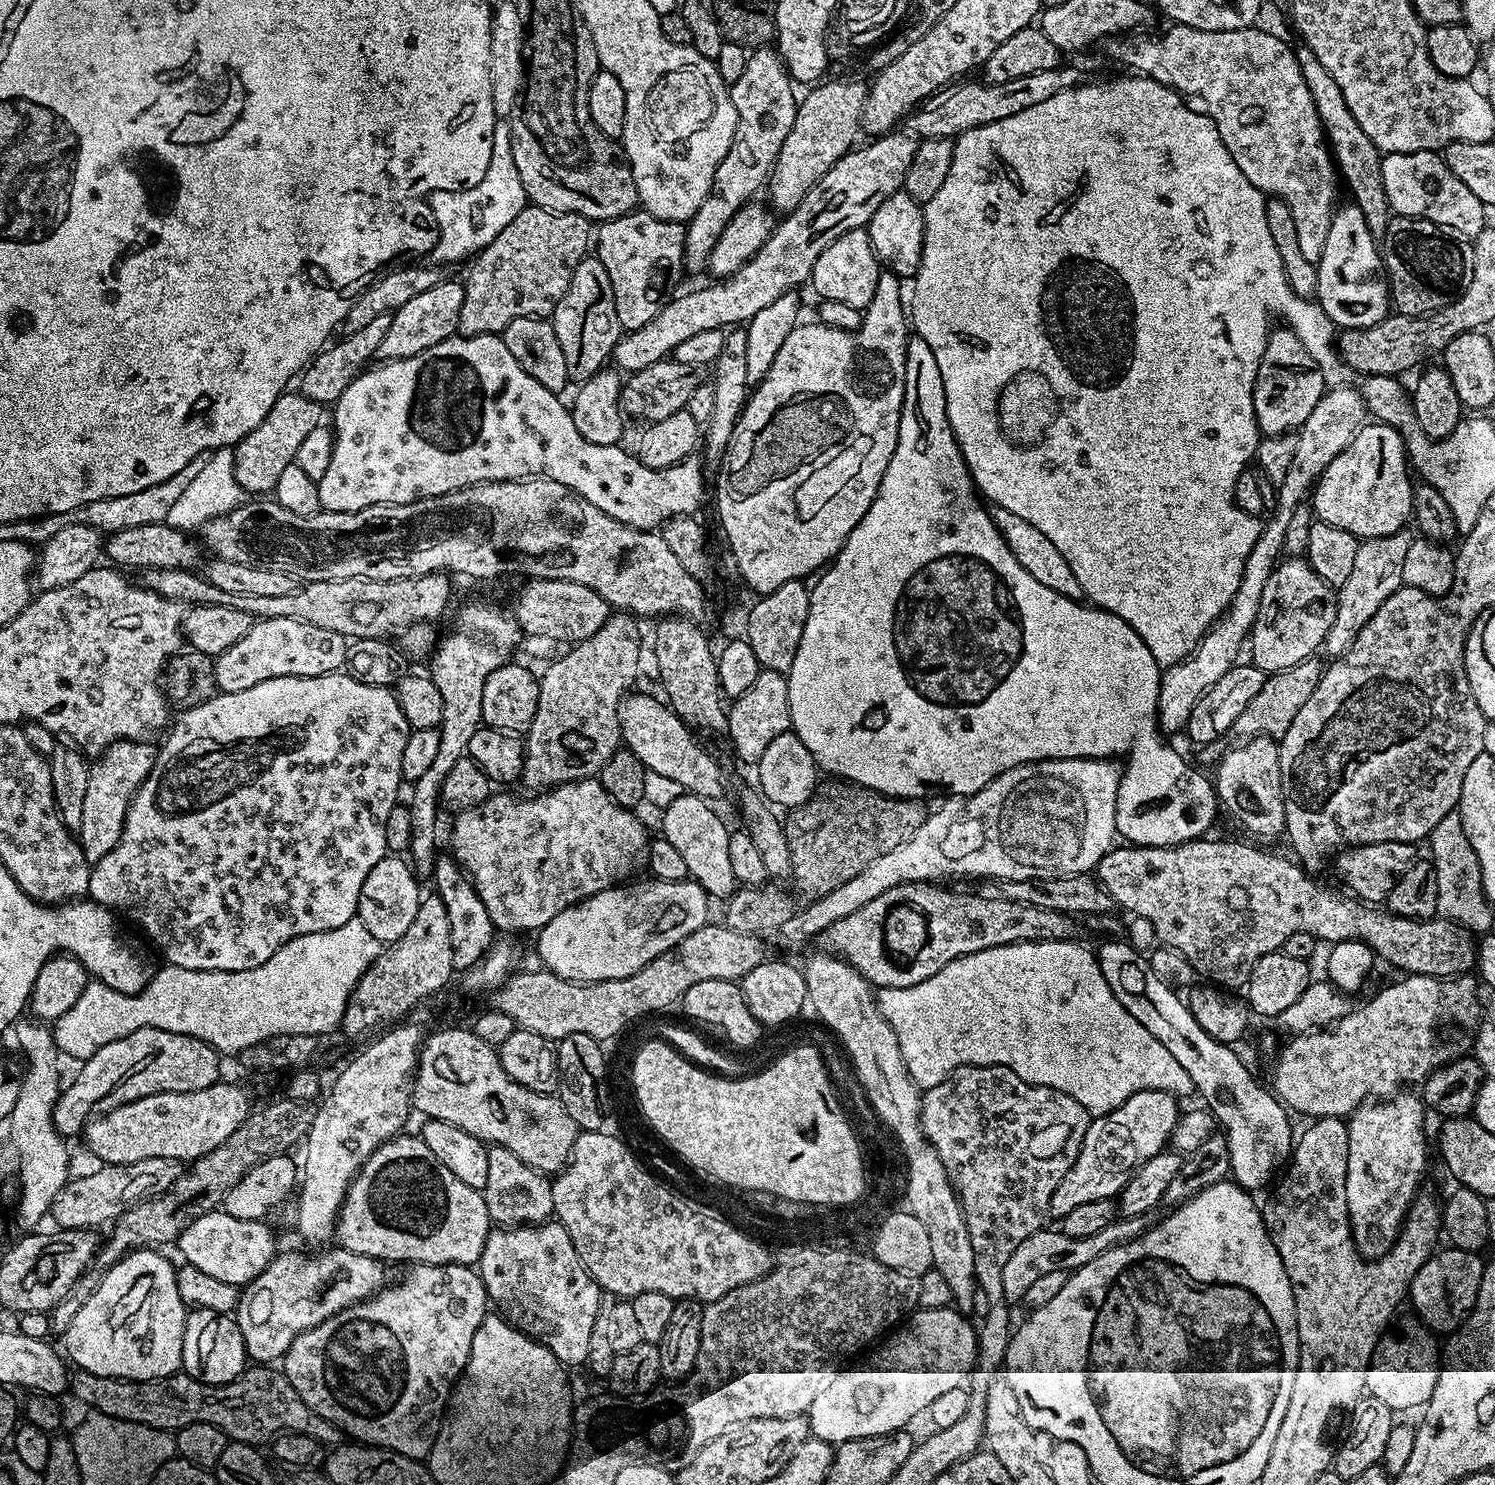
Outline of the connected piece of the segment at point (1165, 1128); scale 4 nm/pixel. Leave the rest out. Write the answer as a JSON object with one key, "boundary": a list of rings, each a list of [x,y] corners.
{"boundary":[[[1139,1092],[1122,1102],[1122,1106],[1113,1112],[1097,1115],[1088,1125],[1074,1166],[1066,1170],[1066,1178],[1058,1182],[1058,1190],[1054,1190],[1050,1198],[1049,1213],[1063,1218],[1070,1214],[1070,1210],[1086,1202],[1119,1197],[1122,1186],[1130,1182],[1132,1175],[1146,1161],[1154,1158],[1154,1154],[1169,1147],[1172,1132],[1182,1115],[1182,1108],[1176,1104],[1179,1104],[1177,1097],[1170,1092]]]}

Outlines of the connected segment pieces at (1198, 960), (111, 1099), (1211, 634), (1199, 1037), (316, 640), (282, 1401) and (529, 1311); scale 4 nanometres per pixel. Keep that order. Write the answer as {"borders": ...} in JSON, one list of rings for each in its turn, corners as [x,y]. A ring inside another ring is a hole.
{"borders":[[[[1201,838],[1191,840],[1185,844],[1177,844],[1174,848],[1142,848],[1133,846],[1133,848],[1113,847],[1112,851],[1106,853],[1094,869],[1094,875],[1105,890],[1112,895],[1113,903],[1117,909],[1125,908],[1128,912],[1133,912],[1136,916],[1141,916],[1146,923],[1152,924],[1152,928],[1156,931],[1156,936],[1161,945],[1166,948],[1178,950],[1186,958],[1186,962],[1190,962],[1190,966],[1194,966],[1197,977],[1206,979],[1213,985],[1219,986],[1224,990],[1240,990],[1245,987],[1250,978],[1250,970],[1254,970],[1254,966],[1258,962],[1258,958],[1266,958],[1266,954],[1278,952],[1283,949],[1286,938],[1290,938],[1290,934],[1298,934],[1305,932],[1316,937],[1317,941],[1324,942],[1328,940],[1329,945],[1337,944],[1343,940],[1364,940],[1366,946],[1370,946],[1373,952],[1381,961],[1385,960],[1388,964],[1393,964],[1396,968],[1401,968],[1401,973],[1410,976],[1438,976],[1441,978],[1455,978],[1471,973],[1476,968],[1476,950],[1478,940],[1473,933],[1469,932],[1463,925],[1452,920],[1441,918],[1433,918],[1430,920],[1410,920],[1395,916],[1392,912],[1385,910],[1380,906],[1369,906],[1363,900],[1351,895],[1345,894],[1343,891],[1335,892],[1332,888],[1323,888],[1320,884],[1315,884],[1313,877],[1295,859],[1287,860],[1284,856],[1271,856],[1268,852],[1263,852],[1260,848],[1255,848],[1252,844],[1243,844],[1240,840],[1208,840],[1209,838]]],[[[143,1028],[134,1030],[134,1034],[126,1034],[98,1050],[89,1060],[79,1065],[80,1073],[72,1080],[72,1085],[65,1087],[60,1100],[54,1106],[53,1124],[56,1131],[64,1138],[79,1137],[84,1125],[93,1116],[103,1116],[123,1104],[134,1102],[138,1098],[146,1098],[159,1092],[189,1092],[190,1090],[206,1090],[206,1086],[217,1083],[220,1076],[221,1053],[206,1042],[186,1034],[174,1034],[170,1030]]],[[[1332,386],[1325,391],[1318,406],[1314,406],[1310,418],[1306,418],[1304,425],[1295,433],[1298,447],[1294,449],[1294,459],[1286,469],[1286,478],[1282,478],[1276,489],[1276,507],[1271,509],[1270,515],[1263,521],[1258,542],[1254,542],[1254,550],[1246,554],[1240,585],[1228,611],[1209,628],[1203,640],[1186,659],[1177,664],[1169,664],[1163,669],[1156,707],[1156,719],[1161,733],[1183,733],[1198,698],[1202,698],[1202,694],[1206,694],[1206,690],[1210,690],[1210,686],[1214,686],[1214,682],[1218,682],[1218,678],[1222,678],[1222,674],[1226,674],[1226,670],[1230,670],[1241,659],[1240,647],[1243,644],[1245,647],[1246,641],[1251,637],[1252,627],[1258,618],[1258,602],[1262,602],[1262,590],[1266,587],[1266,578],[1270,578],[1281,559],[1286,529],[1294,510],[1305,503],[1316,487],[1316,480],[1322,470],[1326,470],[1326,466],[1330,466],[1330,462],[1334,462],[1334,458],[1338,458],[1338,454],[1342,454],[1342,450],[1350,446],[1354,434],[1364,427],[1368,415],[1369,411],[1364,405],[1359,387]]],[[[1108,938],[1096,952],[1096,961],[1102,970],[1102,978],[1106,978],[1106,986],[1122,1002],[1122,1006],[1190,1074],[1195,1095],[1201,1096],[1203,1102],[1218,1121],[1228,1137],[1230,1150],[1230,1176],[1235,1183],[1245,1190],[1260,1188],[1276,1171],[1289,1163],[1294,1147],[1294,1131],[1288,1121],[1290,1112],[1285,1105],[1267,1087],[1264,1088],[1252,1077],[1244,1060],[1230,1044],[1219,1044],[1202,1026],[1198,1026],[1198,1018],[1188,1008],[1185,997],[1177,989],[1171,988],[1158,974],[1150,970],[1147,959],[1144,960],[1124,940]]],[[[294,618],[257,619],[248,633],[214,660],[214,678],[220,692],[250,690],[258,682],[287,676],[325,676],[341,671],[348,662],[349,641],[334,630],[310,626]]],[[[252,1366],[229,1384],[203,1384],[183,1374],[143,1382],[119,1380],[116,1376],[76,1370],[70,1376],[70,1392],[86,1407],[93,1408],[93,1413],[124,1420],[127,1424],[144,1424],[161,1430],[179,1430],[188,1424],[213,1424],[233,1441],[253,1446],[259,1445],[259,1440],[271,1441],[277,1434],[299,1434],[319,1440],[325,1446],[339,1445],[340,1429],[314,1414],[283,1371],[274,1369]]],[[[559,1222],[521,1224],[518,1228],[493,1227],[482,1246],[478,1271],[491,1307],[512,1327],[550,1349],[565,1369],[587,1365],[590,1334],[594,1330],[594,1318],[598,1318],[602,1290],[586,1266],[582,1266],[582,1258],[578,1258],[578,1250],[574,1250],[570,1234],[566,1234]]]]}

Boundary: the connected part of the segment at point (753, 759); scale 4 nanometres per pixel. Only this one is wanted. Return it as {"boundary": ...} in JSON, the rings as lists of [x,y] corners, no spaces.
{"boundary":[[[761,668],[758,678],[747,688],[746,694],[727,705],[728,733],[726,740],[732,743],[736,756],[744,764],[759,765],[762,754],[766,754],[770,742],[778,734],[789,731],[792,726],[790,714],[790,686],[787,675],[769,668]]]}

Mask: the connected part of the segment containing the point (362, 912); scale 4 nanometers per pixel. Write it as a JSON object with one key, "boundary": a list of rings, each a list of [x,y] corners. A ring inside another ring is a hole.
{"boundary":[[[394,854],[380,859],[378,865],[366,876],[356,916],[380,943],[389,944],[396,941],[406,932],[411,922],[414,922],[415,911],[418,910],[422,895],[418,883],[419,879],[411,865],[403,857]]]}

